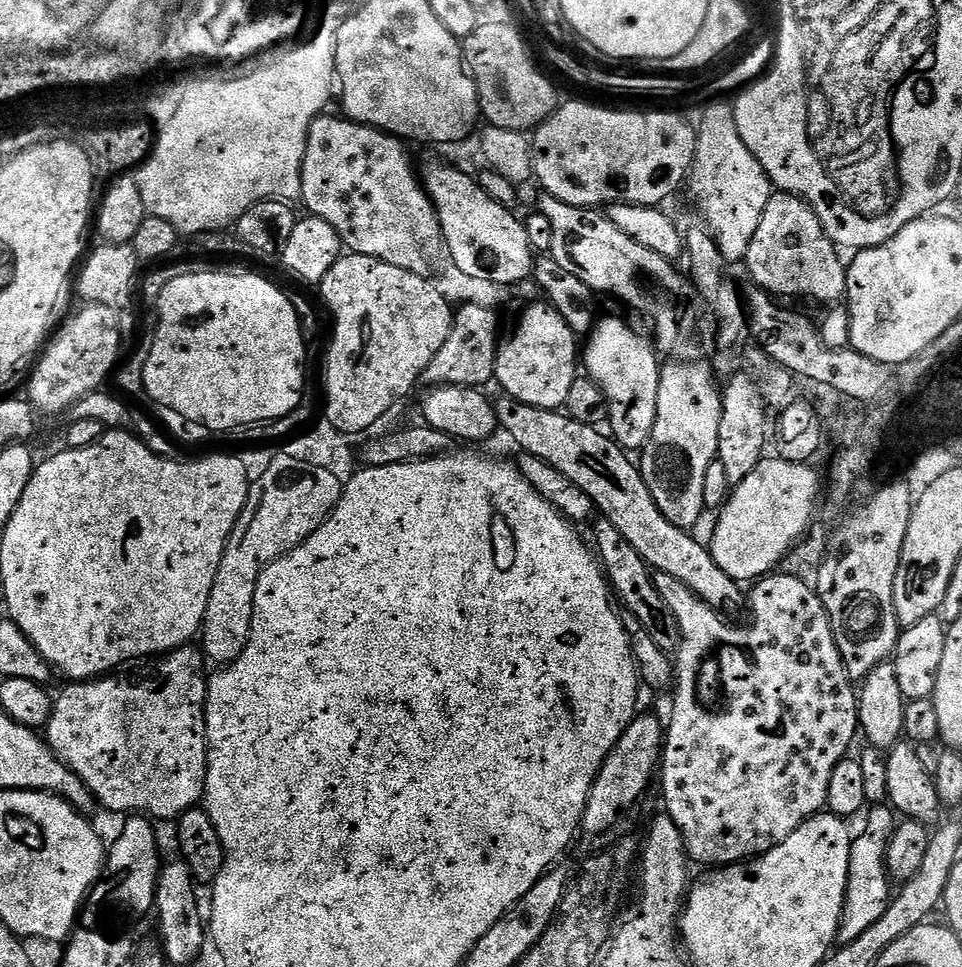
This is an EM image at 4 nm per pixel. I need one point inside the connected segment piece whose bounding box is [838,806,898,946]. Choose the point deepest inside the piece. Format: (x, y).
(869, 891)

